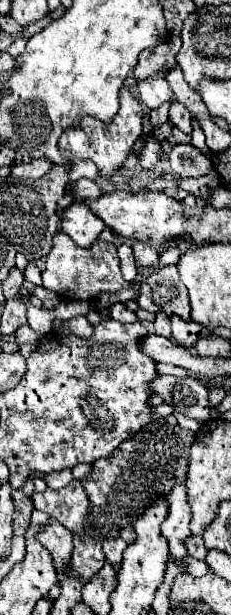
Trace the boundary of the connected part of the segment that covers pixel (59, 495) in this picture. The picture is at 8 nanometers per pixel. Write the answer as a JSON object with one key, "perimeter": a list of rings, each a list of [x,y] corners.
{"perimeter":[[[72,480],[68,486],[60,490],[46,488],[44,492],[34,492],[32,500],[40,512],[50,514],[70,532],[76,534],[84,530],[84,518],[88,512],[88,496],[86,492],[82,492],[80,480]]]}

